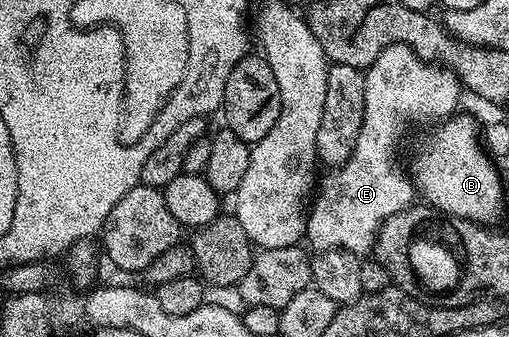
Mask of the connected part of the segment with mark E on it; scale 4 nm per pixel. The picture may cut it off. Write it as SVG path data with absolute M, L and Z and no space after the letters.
M397 43L383 47L380 57L376 57L372 66L365 68L364 74L364 117L360 133L356 137L356 145L345 163L335 170L338 172L328 176L323 183L321 180L320 190L317 192L318 200L316 195L306 215L304 239L311 248L314 246L314 251L318 253L349 251L352 255L362 257L373 252L374 242L378 240L378 231L384 223L396 213L406 210L416 199L415 180L406 176L406 171L398 160L398 146L401 145L406 130L413 123L441 124L459 110L460 84L457 77L441 65L431 65L416 57L407 46Z

